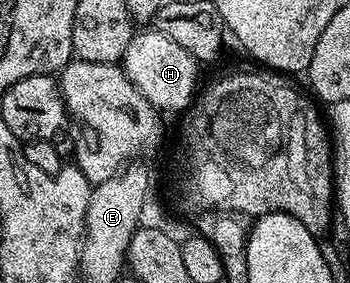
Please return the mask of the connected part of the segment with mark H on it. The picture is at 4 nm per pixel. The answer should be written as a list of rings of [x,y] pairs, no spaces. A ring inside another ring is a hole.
[[[153,30],[139,31],[130,39],[128,50],[122,55],[120,67],[126,72],[128,79],[138,87],[140,94],[144,94],[144,98],[148,98],[151,106],[162,114],[185,113],[194,103],[200,88],[199,61],[195,60],[192,54],[188,54],[184,46]]]

